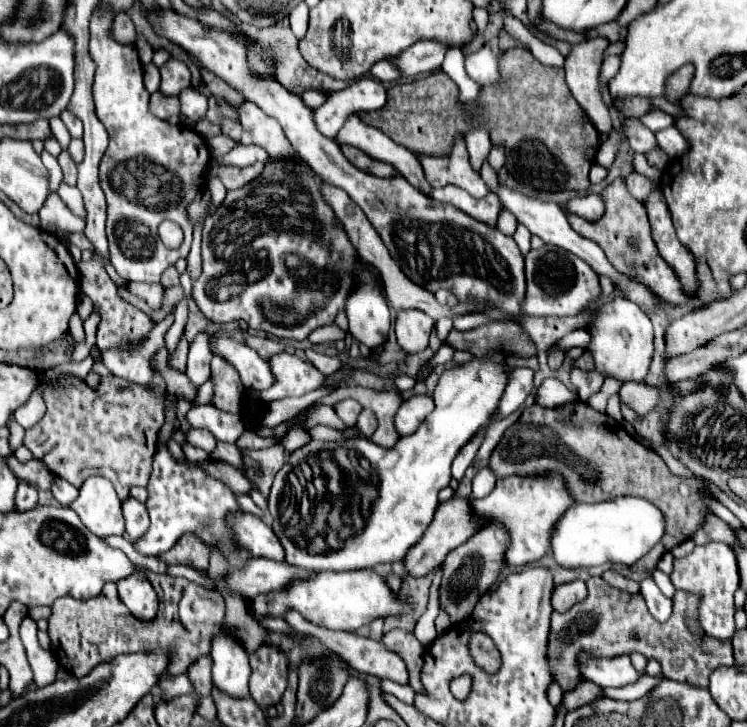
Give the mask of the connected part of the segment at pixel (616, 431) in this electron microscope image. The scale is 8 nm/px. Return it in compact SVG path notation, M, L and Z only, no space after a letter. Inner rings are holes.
M582 400L558 408L542 408L538 404L526 408L520 420L504 432L488 466L496 478L546 476L548 472L558 472L576 502L606 502L618 496L646 496L662 510L666 532L646 556L630 566L632 572L652 572L660 556L688 540L694 534L694 528L702 522L704 512L708 512L698 494L698 488L702 486L698 480L674 476L656 452L634 440L622 424L614 422L608 414L590 408Z

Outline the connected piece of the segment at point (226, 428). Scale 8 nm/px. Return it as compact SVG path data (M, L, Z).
M214 404L192 406L186 418L192 428L206 428L218 440L224 440L224 442L236 442L238 436L244 432L244 422L240 414L224 412Z

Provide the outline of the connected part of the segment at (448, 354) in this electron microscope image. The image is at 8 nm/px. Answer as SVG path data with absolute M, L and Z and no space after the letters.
M442 344L438 352L432 358L432 364L445 364L453 361L453 354L455 350L446 344Z

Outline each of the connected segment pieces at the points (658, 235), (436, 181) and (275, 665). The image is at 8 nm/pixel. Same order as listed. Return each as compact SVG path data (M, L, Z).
M654 190L644 204L646 204L648 216L650 216L652 236L654 236L654 242L658 246L662 258L676 270L676 274L684 286L684 292L688 296L694 296L694 292L698 288L694 260L690 258L690 252L686 252L686 248L682 248L680 240L676 238L672 220L670 220L670 212L666 208L662 192Z
M456 140L456 146L452 148L452 152L448 156L440 156L440 158L420 156L418 160L420 160L432 188L440 188L446 184L458 184L474 198L484 198L490 192L488 186L484 184L484 180L480 178L480 174L472 170L472 166L468 162L466 144L462 140Z
M262 644L250 656L252 676L250 676L250 694L260 704L262 710L274 706L286 688L288 664L286 656L274 646Z

